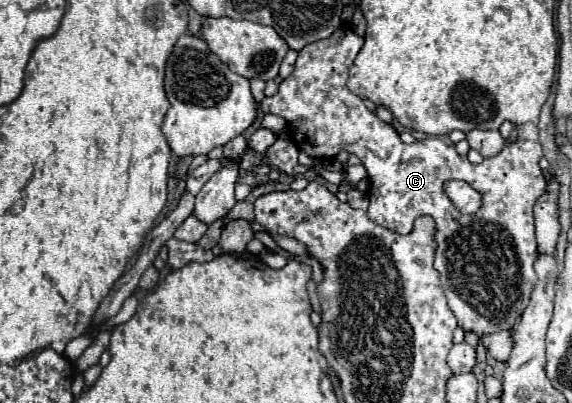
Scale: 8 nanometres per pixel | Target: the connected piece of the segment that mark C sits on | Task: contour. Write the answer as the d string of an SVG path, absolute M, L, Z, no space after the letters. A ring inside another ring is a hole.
M349 25L339 27L339 29L337 29L331 37L327 37L327 39L321 39L321 41L315 41L315 43L305 45L305 47L299 51L299 57L297 57L297 63L295 63L293 73L291 73L287 79L281 81L277 95L265 97L265 99L261 101L261 105L259 105L261 111L263 111L263 113L273 113L273 115L283 117L283 119L287 121L287 127L289 127L289 137L293 139L293 143L297 145L297 149L299 149L301 153L309 155L309 157L315 157L315 159L333 159L333 157L337 157L341 151L347 151L347 153L357 155L357 157L363 161L363 167L367 169L367 175L369 175L369 191L367 191L369 209L367 209L367 215L369 215L369 219L371 219L373 223L385 227L385 229L391 229L391 231L395 231L395 233L409 233L411 227L413 227L413 221L415 221L417 217L421 217L421 215L431 215L431 217L435 219L435 223L437 223L437 233L435 233L435 237L437 237L437 243L439 243L437 255L435 255L435 269L441 273L441 285L443 285L447 303L449 303L451 311L455 313L455 317L457 317L457 321L459 321L459 327L463 327L465 331L475 331L475 333L479 333L479 335L487 335L487 333L511 329L513 323L515 323L515 319L525 311L525 307L527 307L527 303L529 303L529 295L531 295L531 291L533 291L533 287L535 287L535 283L537 283L537 275L535 275L535 271L533 271L533 261L535 261L535 257L537 257L537 241L535 241L535 225L533 225L533 203L535 203L537 197L545 191L545 177L543 177L543 171L541 171L541 167L539 167L539 159L543 157L541 145L539 145L537 141L513 141L513 143L509 143L497 157L487 157L487 159L483 159L483 163L479 163L479 165L473 165L465 155L459 155L459 153L455 151L455 147L449 145L449 143L447 143L445 139L441 139L441 137L427 137L427 139L423 139L423 141L415 141L413 145L405 145L405 143L399 139L399 133L395 131L395 127L383 123L375 113L371 113L371 111L365 107L363 99L357 97L357 95L353 95L353 93L347 89L347 85L345 85L345 83L347 83L347 77L349 77L349 75L347 75L347 69L349 69L349 65L353 63L353 59L357 57L357 53L361 51L361 47L363 47L363 37L359 37L359 35L353 31L353 27L349 27ZM447 179L463 179L463 181L467 181L471 187L475 187L475 189L483 195L483 205L481 205L481 209L479 209L475 215L463 215L463 213L459 213L459 211L453 207L453 203L449 201L449 197L443 193L443 183L445 183Z

